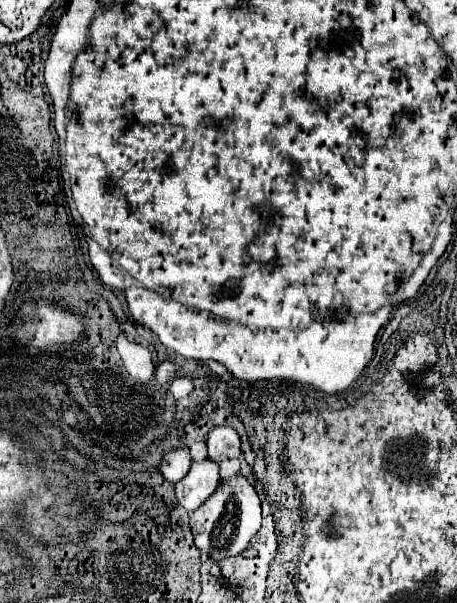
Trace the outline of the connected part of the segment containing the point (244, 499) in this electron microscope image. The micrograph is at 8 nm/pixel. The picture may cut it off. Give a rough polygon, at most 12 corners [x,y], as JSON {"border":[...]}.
{"border":[[238,475],[194,515],[202,557],[242,555],[258,533],[256,489]]}

